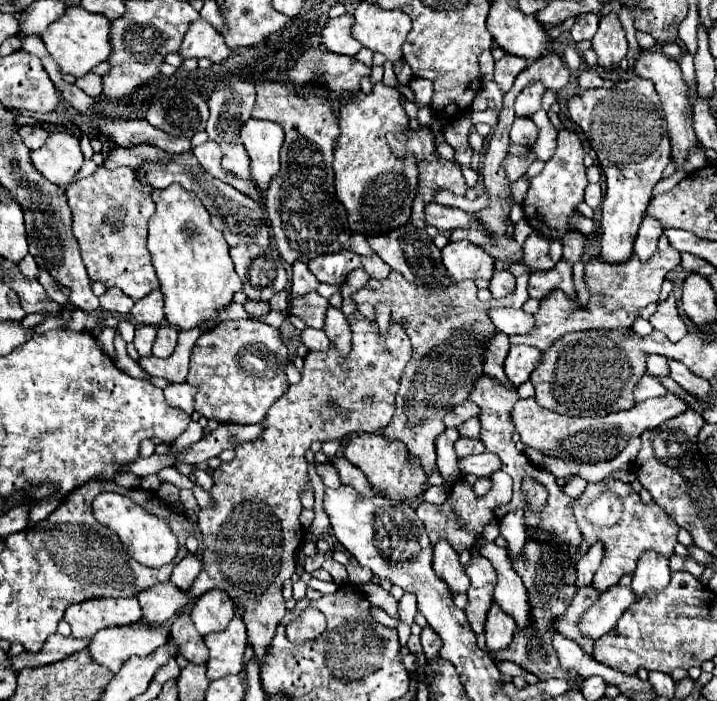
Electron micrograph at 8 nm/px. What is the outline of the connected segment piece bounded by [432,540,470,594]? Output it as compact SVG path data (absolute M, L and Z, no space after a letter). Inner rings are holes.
M440 540L434 546L432 568L434 568L436 576L448 584L452 594L460 594L460 592L468 590L470 580L462 568L462 564L458 562L458 554L452 550L452 546L446 540Z

